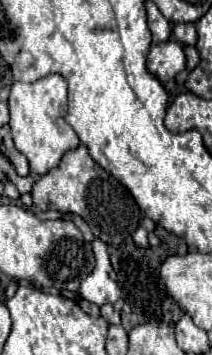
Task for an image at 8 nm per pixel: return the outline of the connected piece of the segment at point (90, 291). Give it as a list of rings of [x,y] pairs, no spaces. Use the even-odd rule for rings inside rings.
[[[94,239],[92,243],[94,255],[96,255],[96,267],[94,271],[82,281],[80,287],[80,297],[96,303],[96,305],[104,305],[104,303],[116,303],[120,297],[120,287],[118,283],[110,277],[112,273],[112,265],[108,259],[108,251],[106,245],[100,239]]]

